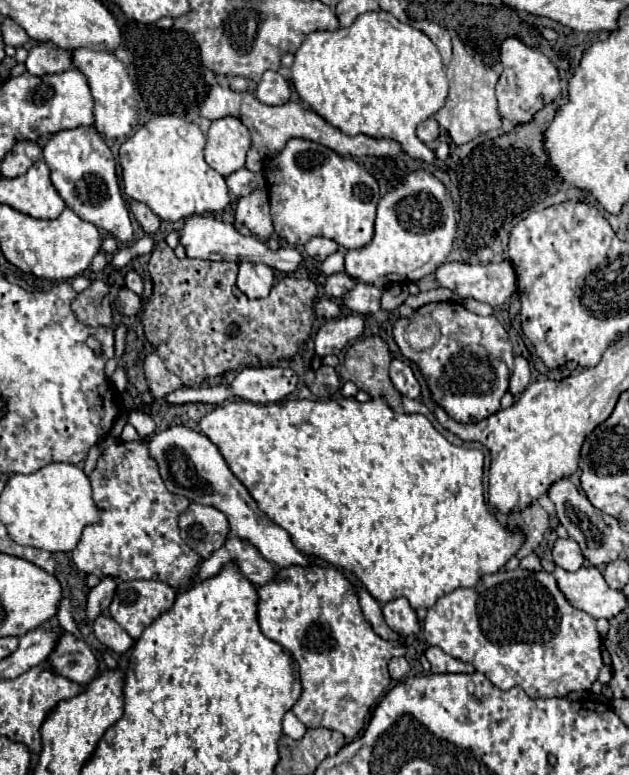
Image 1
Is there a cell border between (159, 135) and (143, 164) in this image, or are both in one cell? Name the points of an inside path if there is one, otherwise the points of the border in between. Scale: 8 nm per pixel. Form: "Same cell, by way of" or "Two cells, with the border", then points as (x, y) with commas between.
Same cell, by way of (142, 148)

